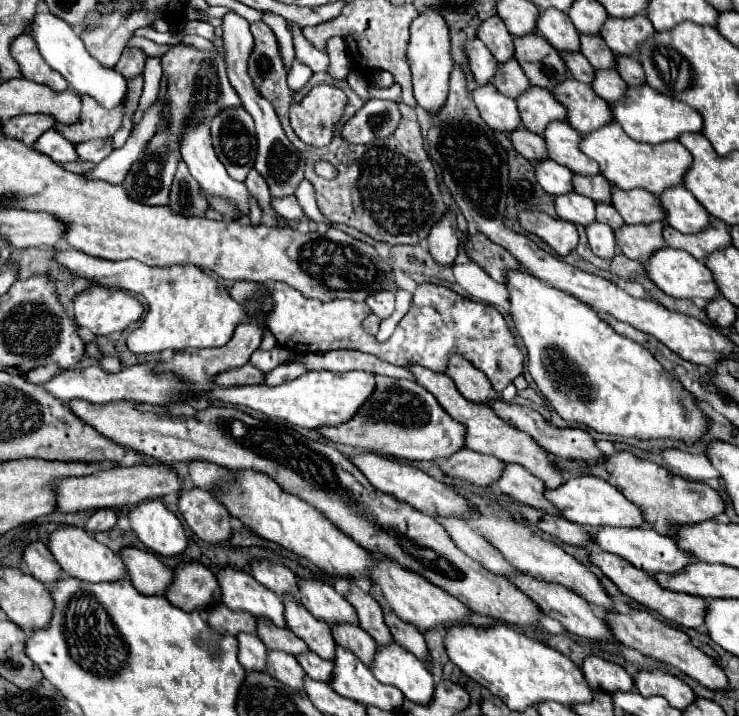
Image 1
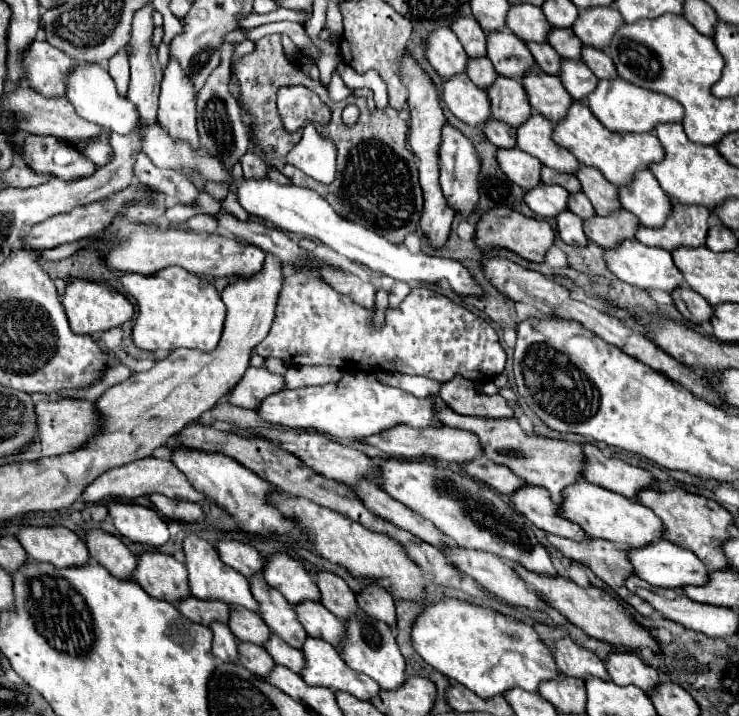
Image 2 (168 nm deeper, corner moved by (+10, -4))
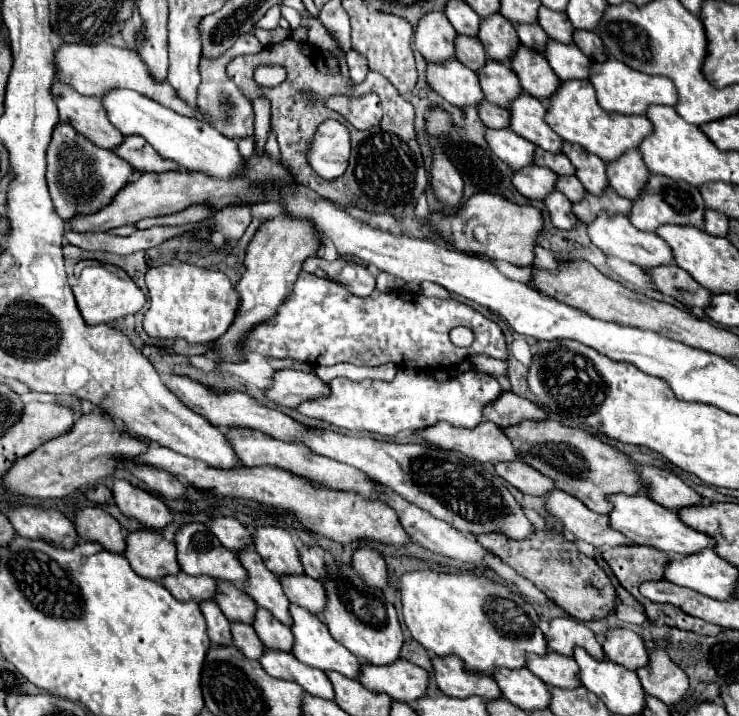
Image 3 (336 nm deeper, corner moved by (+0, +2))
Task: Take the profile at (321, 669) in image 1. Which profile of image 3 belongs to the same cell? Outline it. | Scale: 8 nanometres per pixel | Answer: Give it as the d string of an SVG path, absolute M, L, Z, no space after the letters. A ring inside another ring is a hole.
M258 607L256 609L256 617L252 623L258 639L268 647L268 649L282 649L282 651L292 651L292 631L282 625L280 621L276 621L276 617L272 617L272 613L268 613L266 609Z

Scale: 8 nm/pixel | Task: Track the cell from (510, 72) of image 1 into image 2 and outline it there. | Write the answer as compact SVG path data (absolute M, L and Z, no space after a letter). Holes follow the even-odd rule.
M486 57L468 59L466 75L470 77L472 83L476 83L476 85L482 87L482 89L490 87L490 83L494 83L494 79L498 79L498 73L494 71L494 65L492 65L490 59L486 59Z

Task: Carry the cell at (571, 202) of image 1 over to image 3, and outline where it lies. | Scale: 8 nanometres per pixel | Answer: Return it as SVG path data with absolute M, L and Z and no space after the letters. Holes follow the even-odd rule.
M528 165L524 169L514 171L512 175L512 185L520 195L528 199L544 199L548 193L554 191L554 183L556 173L538 165Z

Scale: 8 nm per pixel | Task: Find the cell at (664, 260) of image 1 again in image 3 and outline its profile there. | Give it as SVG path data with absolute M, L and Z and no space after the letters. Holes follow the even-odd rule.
M608 213L596 215L596 219L588 223L588 237L604 253L612 253L612 255L616 255L624 261L630 261L630 263L642 267L642 269L674 263L672 249L668 247L668 243L664 239L660 239L656 233L644 233L644 231L632 227L632 223L628 221L626 215L618 215L618 213L614 213L614 215L608 215Z

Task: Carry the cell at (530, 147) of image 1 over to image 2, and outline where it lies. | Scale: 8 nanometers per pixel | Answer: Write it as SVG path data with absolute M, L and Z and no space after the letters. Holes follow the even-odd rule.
M490 119L484 125L484 133L486 133L488 141L494 143L498 149L514 149L516 147L516 129L506 123Z

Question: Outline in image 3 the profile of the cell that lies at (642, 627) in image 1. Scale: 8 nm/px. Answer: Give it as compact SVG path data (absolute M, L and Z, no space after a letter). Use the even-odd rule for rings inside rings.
M534 529L532 537L524 541L504 537L502 533L484 533L484 537L476 537L476 541L508 563L518 575L530 579L548 599L552 599L574 619L592 621L602 619L614 611L616 591L608 575L596 565L594 559L580 553L574 541L566 541L562 533Z

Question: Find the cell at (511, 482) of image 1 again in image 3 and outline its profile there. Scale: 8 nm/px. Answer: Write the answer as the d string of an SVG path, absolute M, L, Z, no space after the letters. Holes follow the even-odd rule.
M554 489L550 495L546 495L546 507L562 521L564 529L572 531L576 539L582 539L596 549L634 545L634 541L628 541L628 537L608 525L608 515L590 511L576 497L560 489Z

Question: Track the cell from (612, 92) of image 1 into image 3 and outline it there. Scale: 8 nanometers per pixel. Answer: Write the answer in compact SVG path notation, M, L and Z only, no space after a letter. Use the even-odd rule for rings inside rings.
M550 39L546 43L544 57L560 79L588 79L592 61L580 49L576 49L574 43L566 45Z

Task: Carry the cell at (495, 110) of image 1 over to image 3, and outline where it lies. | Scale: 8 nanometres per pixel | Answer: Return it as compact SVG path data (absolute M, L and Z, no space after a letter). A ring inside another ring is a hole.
M448 59L444 63L428 63L426 65L426 83L448 103L464 107L478 105L484 101L484 93L480 91L478 75L460 65L456 59Z

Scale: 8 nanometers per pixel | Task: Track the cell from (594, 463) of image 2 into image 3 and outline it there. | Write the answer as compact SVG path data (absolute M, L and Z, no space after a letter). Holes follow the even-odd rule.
M638 465L636 469L640 471L640 475L644 477L644 481L648 485L646 495L652 501L660 503L662 507L680 511L684 507L702 505L704 499L676 475L672 475L664 469L658 469L658 467L648 467L648 465Z

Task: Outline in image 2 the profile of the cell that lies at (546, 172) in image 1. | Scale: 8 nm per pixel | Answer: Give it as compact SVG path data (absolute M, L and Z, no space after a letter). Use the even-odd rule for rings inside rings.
M500 149L498 163L500 169L508 175L508 179L520 185L522 189L538 187L538 183L542 183L540 179L542 163L520 149Z

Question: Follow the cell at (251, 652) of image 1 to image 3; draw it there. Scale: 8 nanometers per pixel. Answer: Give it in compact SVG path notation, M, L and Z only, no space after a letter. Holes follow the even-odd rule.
M214 601L200 603L200 611L206 619L206 633L214 645L232 645L232 633L230 633L230 621L224 617L224 613L214 605Z

